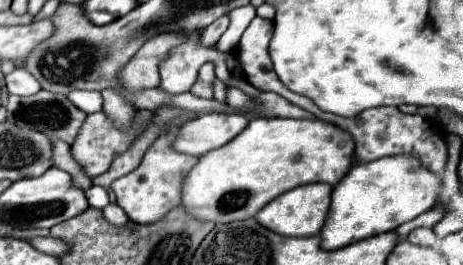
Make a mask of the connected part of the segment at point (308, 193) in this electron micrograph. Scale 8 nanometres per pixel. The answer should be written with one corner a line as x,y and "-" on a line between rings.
305,184
305,186
297,186
281,196
277,196
275,200
271,200
267,206
263,206
255,214
255,220
261,226
267,226
267,230
283,234
283,236
317,236
325,222
329,202
331,202
329,184

